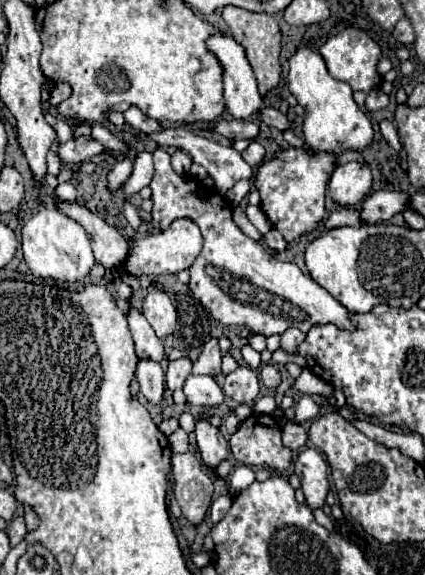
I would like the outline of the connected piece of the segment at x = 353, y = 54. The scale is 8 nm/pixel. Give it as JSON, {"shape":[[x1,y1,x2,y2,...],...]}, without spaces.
{"shape":[[355,27,343,29,341,33,329,37,317,49,317,53,323,57,329,73,339,81,347,81,353,91,369,93,373,87,377,87,381,83,381,77,377,73,377,61,381,59,381,47,361,29,355,29]]}

